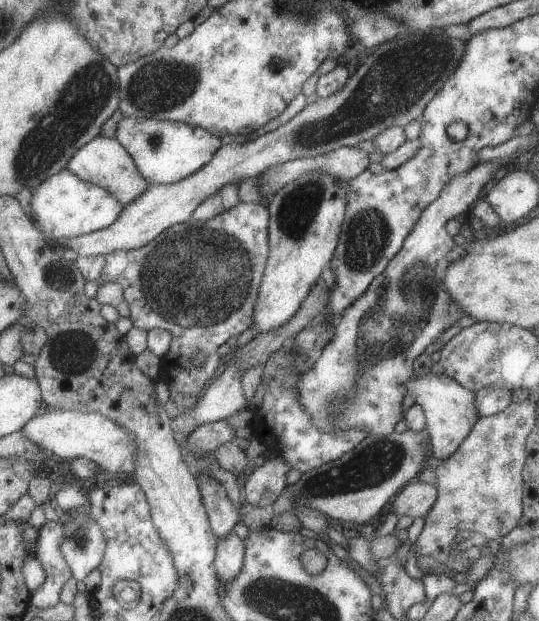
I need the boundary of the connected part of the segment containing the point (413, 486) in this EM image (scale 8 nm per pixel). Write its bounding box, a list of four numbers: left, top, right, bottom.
[389,479,436,520]

